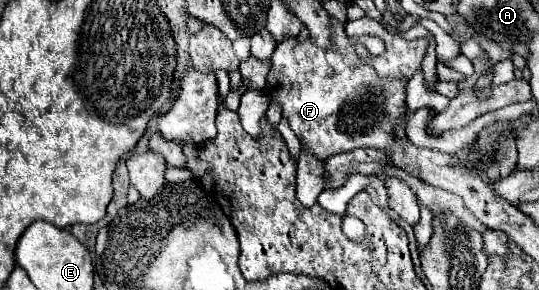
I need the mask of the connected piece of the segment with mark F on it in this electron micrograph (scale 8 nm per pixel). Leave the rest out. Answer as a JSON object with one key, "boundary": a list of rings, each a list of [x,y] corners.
{"boundary":[[[333,16],[329,22],[331,48],[319,48],[297,38],[277,44],[271,56],[267,90],[281,102],[283,116],[299,140],[321,160],[355,148],[391,148],[393,132],[405,124],[407,80],[379,76],[373,66],[355,54],[359,36],[347,36],[345,26]]]}

